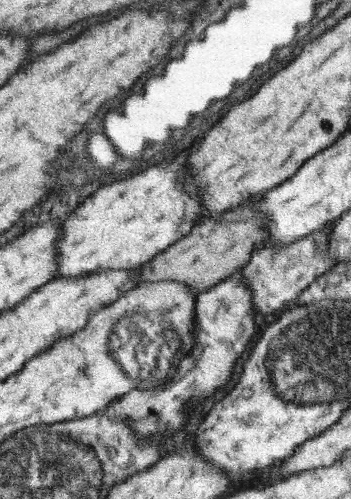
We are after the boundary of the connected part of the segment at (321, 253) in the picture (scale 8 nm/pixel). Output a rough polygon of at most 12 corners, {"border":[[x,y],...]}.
{"border":[[332,222],[267,243],[236,273],[252,313],[269,315],[335,265]]}

